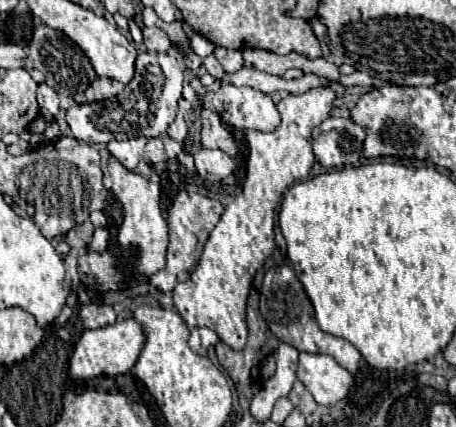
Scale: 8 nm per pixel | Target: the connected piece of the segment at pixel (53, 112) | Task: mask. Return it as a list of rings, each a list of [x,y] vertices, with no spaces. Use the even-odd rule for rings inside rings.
[[[40,84],[38,86],[38,104],[40,104],[40,112],[44,116],[48,116],[52,122],[60,122],[64,112],[60,110],[60,102],[58,102],[58,94],[46,86],[46,84]]]

